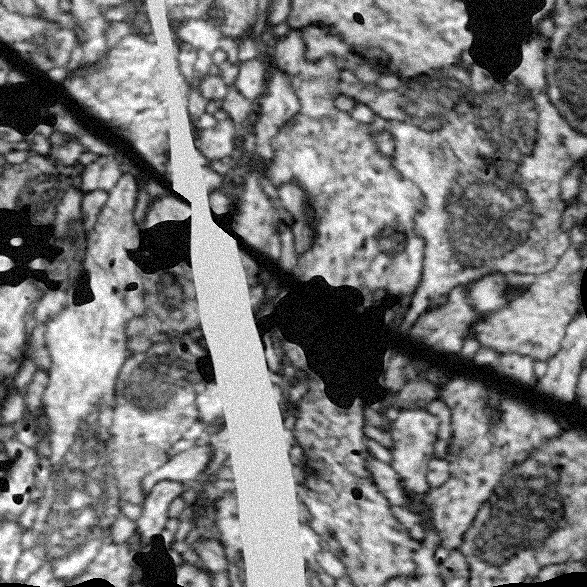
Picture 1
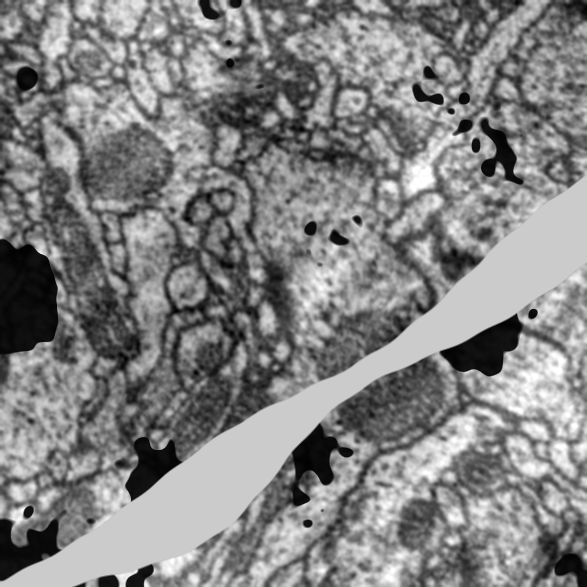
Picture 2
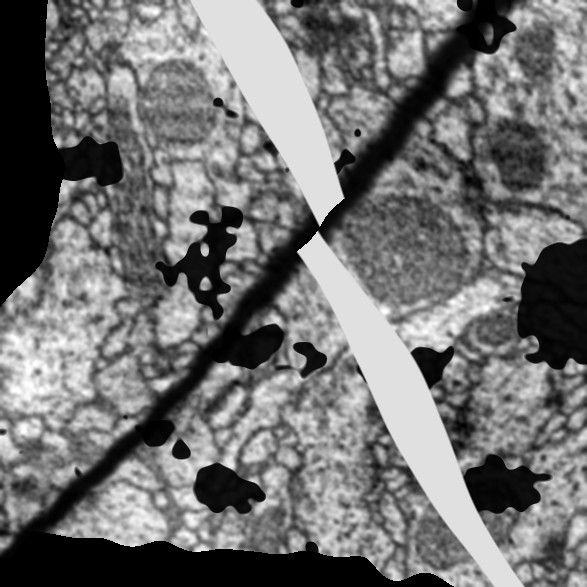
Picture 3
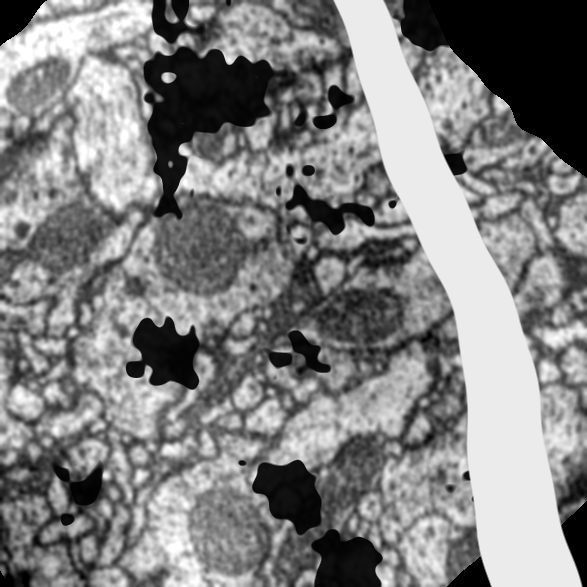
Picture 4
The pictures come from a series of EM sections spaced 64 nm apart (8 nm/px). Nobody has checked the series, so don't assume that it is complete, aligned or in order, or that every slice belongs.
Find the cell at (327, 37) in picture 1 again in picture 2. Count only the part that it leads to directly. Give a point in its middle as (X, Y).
(349, 102)

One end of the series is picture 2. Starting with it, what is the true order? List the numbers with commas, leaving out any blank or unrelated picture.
2, 3, 4, 1

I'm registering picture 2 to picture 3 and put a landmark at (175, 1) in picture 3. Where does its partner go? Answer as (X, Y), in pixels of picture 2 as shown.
(128, 72)

